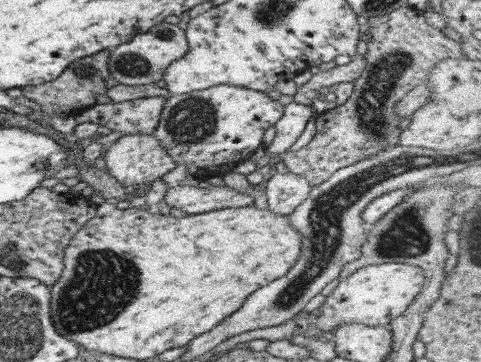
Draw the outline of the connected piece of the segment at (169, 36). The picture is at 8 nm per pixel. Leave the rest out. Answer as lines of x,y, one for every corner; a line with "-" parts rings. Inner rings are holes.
162,22
147,32
135,34
128,42
110,49
107,66
109,76
123,85
147,85
160,80
166,67
186,54
185,31
177,24

